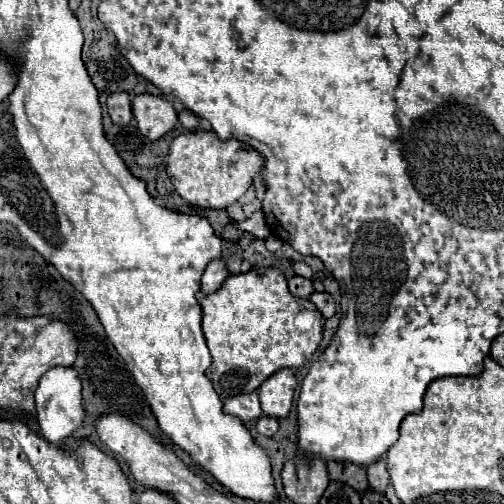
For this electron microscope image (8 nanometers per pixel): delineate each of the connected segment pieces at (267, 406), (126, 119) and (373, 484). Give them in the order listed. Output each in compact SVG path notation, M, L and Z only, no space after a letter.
M282 368L282 370L274 372L274 376L266 378L262 382L262 386L258 388L262 412L266 416L286 418L290 412L290 406L292 406L296 384L298 382L296 382L294 370L290 370L290 368Z
M118 90L118 92L110 94L106 104L108 104L108 112L110 112L114 124L130 124L130 120L134 118L132 100L130 100L128 92Z
M376 460L374 464L366 466L366 472L368 472L368 482L370 482L370 488L374 492L380 492L384 494L388 482L390 482L390 474L386 470L386 462L384 460Z

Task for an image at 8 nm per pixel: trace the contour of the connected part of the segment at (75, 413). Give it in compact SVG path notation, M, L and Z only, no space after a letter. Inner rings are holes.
M54 366L50 368L38 382L38 388L34 392L36 398L36 416L40 424L40 432L48 442L62 444L66 438L70 438L80 426L84 418L82 410L82 384L78 378L78 372L72 366Z

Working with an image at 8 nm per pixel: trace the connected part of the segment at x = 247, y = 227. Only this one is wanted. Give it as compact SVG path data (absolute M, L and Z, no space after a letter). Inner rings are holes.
M262 211L255 212L250 219L233 222L233 225L239 230L247 231L260 239L265 239L271 234Z

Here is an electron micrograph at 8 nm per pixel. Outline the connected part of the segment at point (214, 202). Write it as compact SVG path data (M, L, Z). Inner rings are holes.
M196 130L180 134L172 140L168 152L166 172L172 180L174 190L190 204L200 208L224 210L232 202L236 202L246 188L250 188L252 178L262 170L262 156L254 152L254 148L246 148L246 144L238 140L222 142L216 132Z

